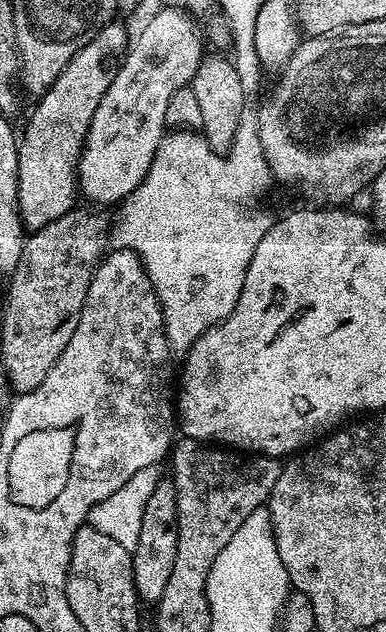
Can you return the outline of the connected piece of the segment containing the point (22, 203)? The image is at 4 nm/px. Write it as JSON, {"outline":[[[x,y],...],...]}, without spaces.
{"outline":[[[110,20],[93,35],[93,39],[86,46],[79,48],[75,56],[63,68],[63,72],[51,84],[51,88],[36,99],[37,107],[29,114],[29,123],[19,134],[19,208],[21,209],[21,223],[26,231],[32,232],[43,228],[52,221],[59,220],[69,210],[74,209],[76,198],[79,198],[79,183],[77,180],[77,165],[81,159],[81,149],[85,146],[85,137],[91,128],[91,116],[95,116],[95,108],[117,75],[118,65],[126,53],[127,38],[125,30]]]}

